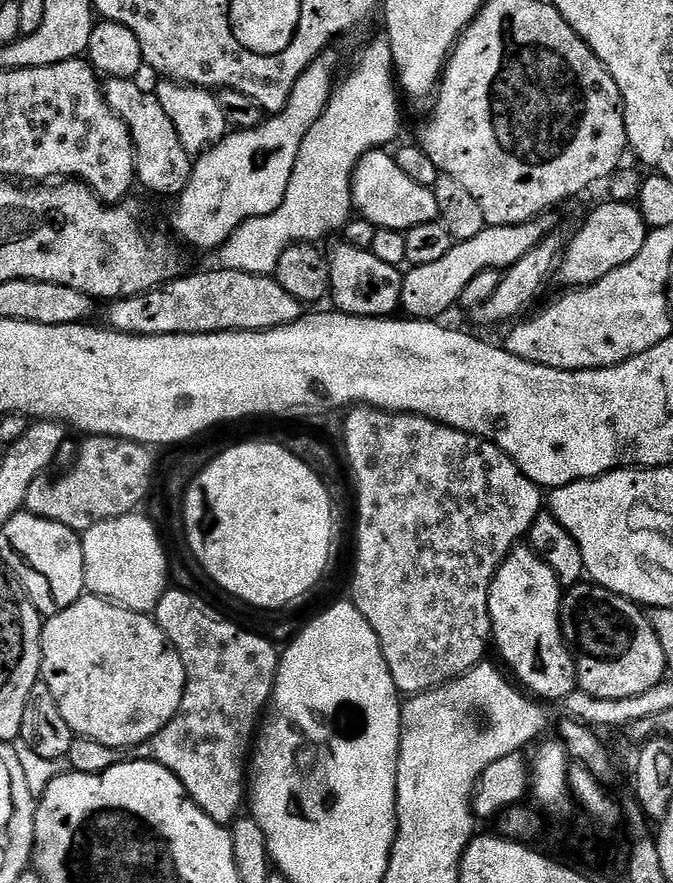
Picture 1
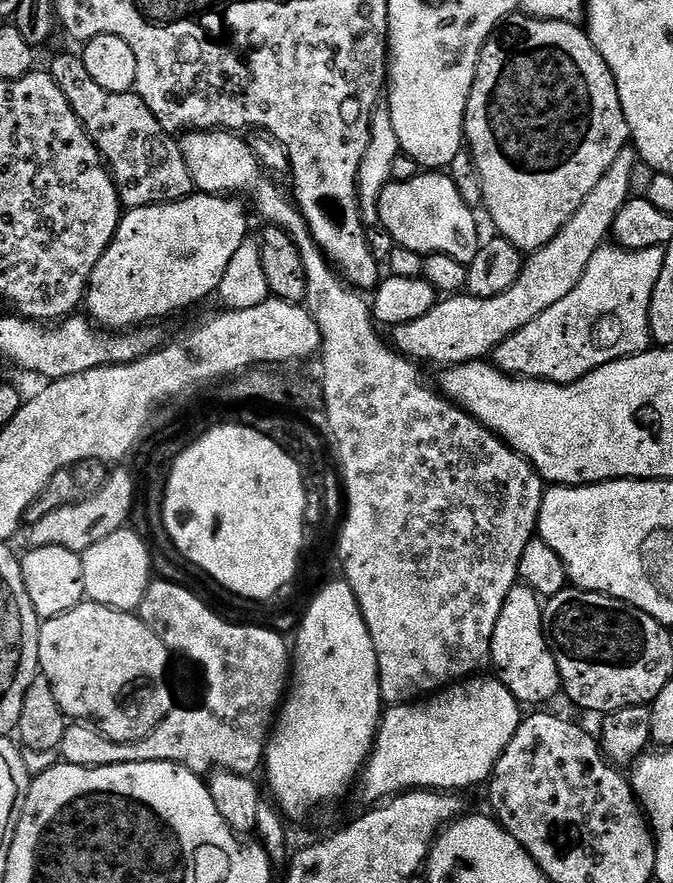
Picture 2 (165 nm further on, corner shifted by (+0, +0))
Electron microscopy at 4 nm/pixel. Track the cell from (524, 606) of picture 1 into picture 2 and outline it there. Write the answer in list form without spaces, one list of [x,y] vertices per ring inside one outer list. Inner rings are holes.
[[[517,586],[504,600],[502,614],[492,635],[491,663],[496,663],[495,675],[514,694],[521,705],[544,706],[562,692],[560,671],[552,653],[552,645],[544,636],[544,610],[541,597],[528,588]]]

